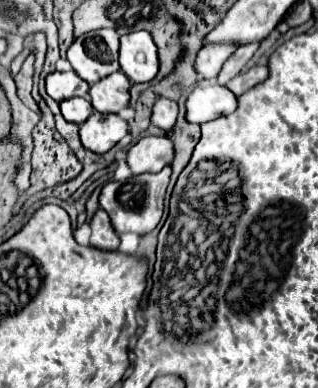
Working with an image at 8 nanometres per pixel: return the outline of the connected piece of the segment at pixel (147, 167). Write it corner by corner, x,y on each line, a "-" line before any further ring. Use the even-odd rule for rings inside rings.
145,136
127,150
127,164
133,174
159,172
173,160
173,144
165,136

